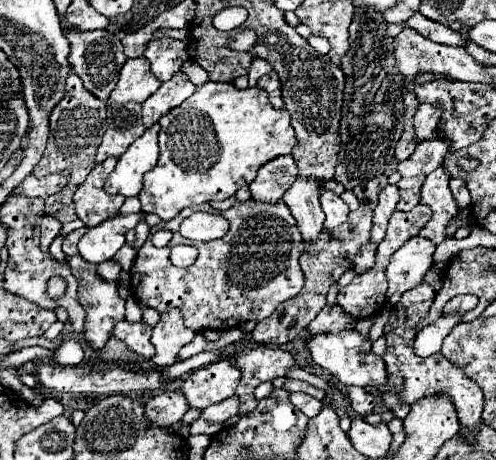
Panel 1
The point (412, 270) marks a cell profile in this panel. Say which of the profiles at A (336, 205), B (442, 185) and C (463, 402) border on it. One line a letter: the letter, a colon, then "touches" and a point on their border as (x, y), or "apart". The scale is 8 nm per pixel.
A: apart
B: touches (428, 239)
C: touches (405, 293)

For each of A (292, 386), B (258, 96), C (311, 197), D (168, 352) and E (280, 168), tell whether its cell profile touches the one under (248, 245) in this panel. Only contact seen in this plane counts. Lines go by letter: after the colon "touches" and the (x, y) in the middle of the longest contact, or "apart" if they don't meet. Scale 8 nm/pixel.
A: apart
B: touches (174, 217)
C: touches (295, 221)
D: touches (182, 318)
E: touches (265, 202)

